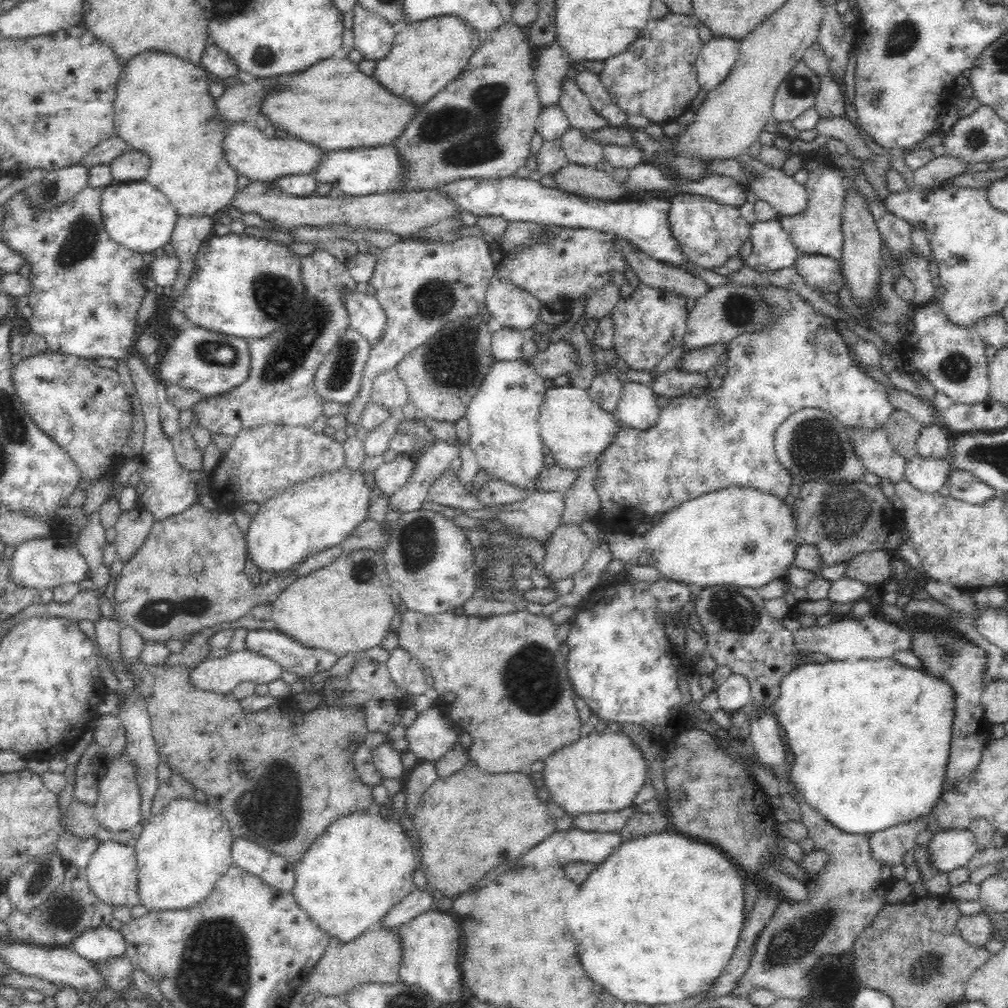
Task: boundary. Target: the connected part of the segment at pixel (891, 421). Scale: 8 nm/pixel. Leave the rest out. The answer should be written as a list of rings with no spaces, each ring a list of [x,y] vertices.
[[[894,409],[883,427],[886,429],[895,451],[906,462],[917,454],[917,438],[923,424],[908,411]]]

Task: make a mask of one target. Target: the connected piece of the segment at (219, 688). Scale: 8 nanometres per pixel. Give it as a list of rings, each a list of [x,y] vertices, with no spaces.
[[[250,647],[244,650],[230,651],[222,658],[211,656],[201,660],[192,670],[192,681],[208,692],[218,694],[230,694],[233,688],[242,681],[254,682],[254,684],[268,684],[268,681],[280,678],[283,668],[278,661],[258,651],[252,651]]]

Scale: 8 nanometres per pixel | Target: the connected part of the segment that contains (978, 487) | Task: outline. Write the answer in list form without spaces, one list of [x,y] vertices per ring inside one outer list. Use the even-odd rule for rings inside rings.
[[[956,468],[948,473],[946,485],[950,496],[970,504],[978,504],[996,496],[996,490],[974,476],[974,473]]]

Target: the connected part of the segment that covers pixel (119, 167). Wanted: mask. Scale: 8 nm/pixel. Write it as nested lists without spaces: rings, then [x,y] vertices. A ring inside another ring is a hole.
[[[124,150],[110,162],[111,179],[116,183],[137,181],[145,178],[150,159],[144,152]]]

